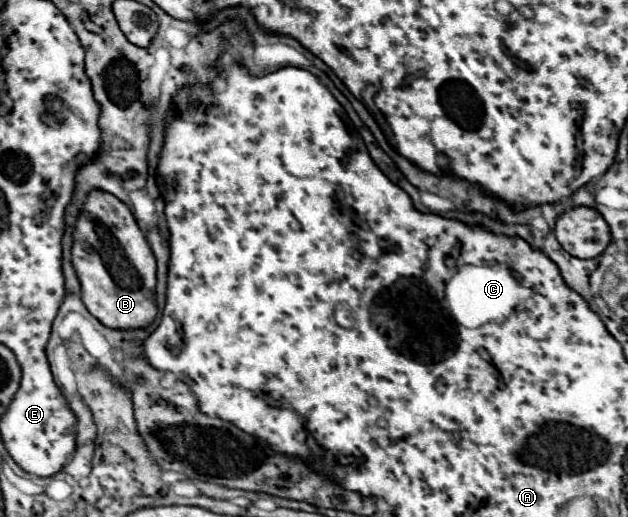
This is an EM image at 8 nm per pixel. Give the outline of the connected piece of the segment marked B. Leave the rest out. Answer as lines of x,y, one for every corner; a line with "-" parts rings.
91,190
77,216
71,244
71,262
81,282
87,310
109,328
145,328
157,314
155,256
133,212
117,196

